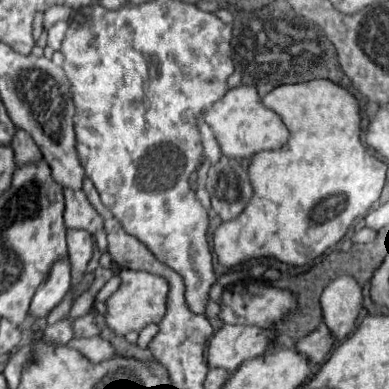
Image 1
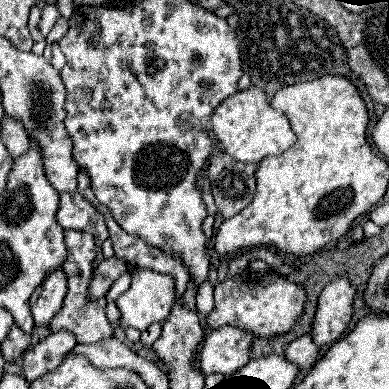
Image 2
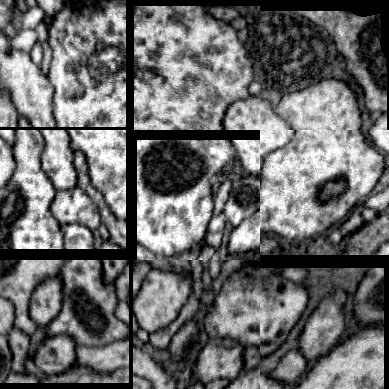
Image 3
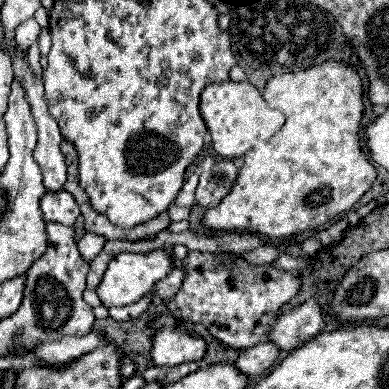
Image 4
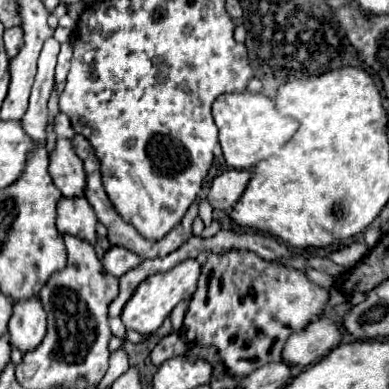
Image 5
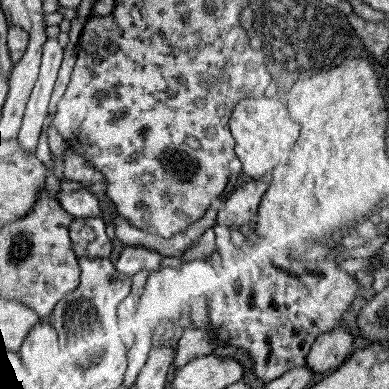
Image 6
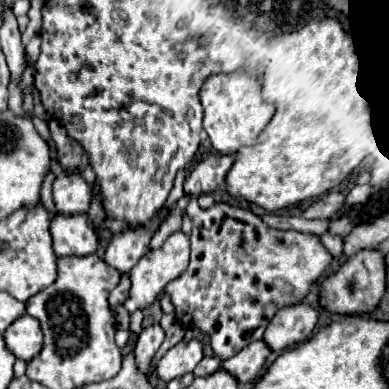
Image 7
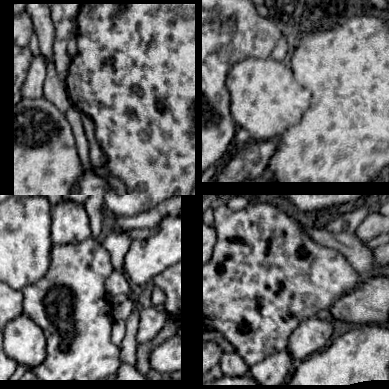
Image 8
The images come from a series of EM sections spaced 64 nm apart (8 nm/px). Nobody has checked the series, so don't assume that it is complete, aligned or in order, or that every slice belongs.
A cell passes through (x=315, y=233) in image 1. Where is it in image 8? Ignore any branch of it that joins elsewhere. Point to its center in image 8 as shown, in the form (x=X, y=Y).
(x=367, y=110)

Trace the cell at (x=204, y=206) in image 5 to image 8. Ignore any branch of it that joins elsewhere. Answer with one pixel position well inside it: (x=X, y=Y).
(x=269, y=273)

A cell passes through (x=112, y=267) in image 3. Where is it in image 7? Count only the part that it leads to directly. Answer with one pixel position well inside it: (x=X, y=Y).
(x=125, y=252)

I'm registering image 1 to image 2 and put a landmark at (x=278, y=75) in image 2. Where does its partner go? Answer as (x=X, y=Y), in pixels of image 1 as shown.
(x=273, y=72)

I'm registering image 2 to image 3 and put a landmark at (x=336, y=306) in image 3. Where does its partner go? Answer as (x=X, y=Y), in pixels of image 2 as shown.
(x=341, y=300)

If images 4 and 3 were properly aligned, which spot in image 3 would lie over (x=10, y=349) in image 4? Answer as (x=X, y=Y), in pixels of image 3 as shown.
(x=56, y=364)

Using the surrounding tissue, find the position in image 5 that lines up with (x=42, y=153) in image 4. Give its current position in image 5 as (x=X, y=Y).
(x=57, y=157)

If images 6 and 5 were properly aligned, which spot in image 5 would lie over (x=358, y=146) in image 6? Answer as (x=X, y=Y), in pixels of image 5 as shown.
(x=367, y=144)

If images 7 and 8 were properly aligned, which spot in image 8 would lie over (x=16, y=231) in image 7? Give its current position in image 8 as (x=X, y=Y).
(x=13, y=210)

